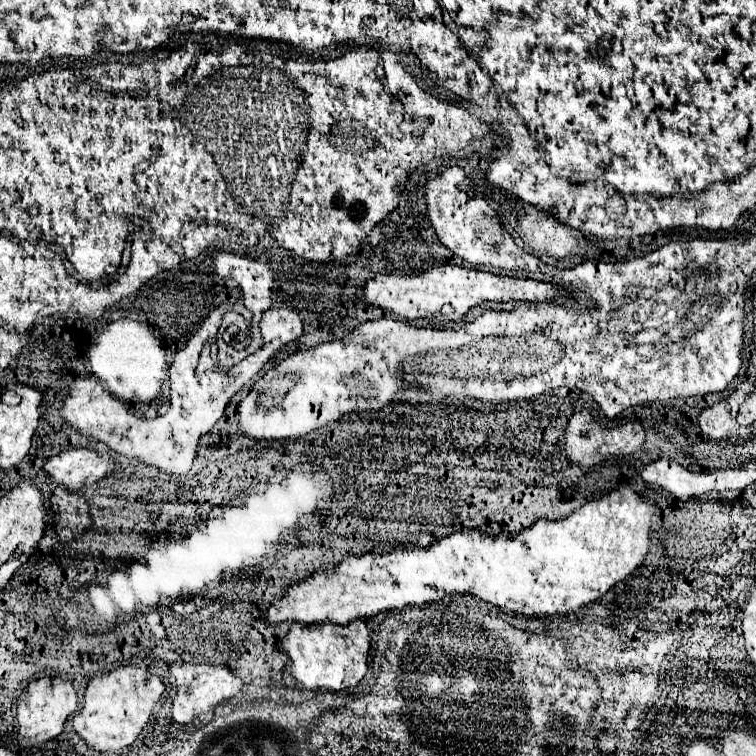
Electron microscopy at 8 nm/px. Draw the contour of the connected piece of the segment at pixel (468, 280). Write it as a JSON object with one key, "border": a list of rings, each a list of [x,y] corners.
{"border":[[[435,265],[421,273],[397,275],[397,273],[377,273],[363,287],[363,303],[381,307],[401,315],[403,319],[445,319],[459,321],[471,307],[481,305],[481,301],[551,301],[563,295],[555,285],[533,281],[533,279],[513,279],[507,275],[483,273],[459,265]]]}

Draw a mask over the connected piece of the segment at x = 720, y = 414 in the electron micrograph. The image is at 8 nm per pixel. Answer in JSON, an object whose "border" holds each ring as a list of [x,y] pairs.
{"border":[[[721,401],[715,403],[699,415],[699,425],[705,437],[711,439],[725,439],[727,437],[727,423],[737,423],[737,405]]]}

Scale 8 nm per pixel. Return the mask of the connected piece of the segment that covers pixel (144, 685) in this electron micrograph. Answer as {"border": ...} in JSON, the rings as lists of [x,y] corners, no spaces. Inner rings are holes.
{"border":[[[135,665],[119,667],[107,675],[99,675],[89,681],[83,709],[73,717],[73,727],[95,751],[123,749],[131,745],[141,729],[147,725],[153,705],[159,701],[163,691],[165,685],[157,675],[151,675],[149,671]]]}

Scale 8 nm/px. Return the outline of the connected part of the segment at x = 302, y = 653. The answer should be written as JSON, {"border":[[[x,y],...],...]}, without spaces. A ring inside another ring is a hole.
{"border":[[[357,619],[349,625],[303,625],[291,623],[289,633],[283,641],[283,649],[291,659],[291,673],[307,689],[347,689],[355,687],[367,673],[369,657],[369,629],[363,619]]]}

